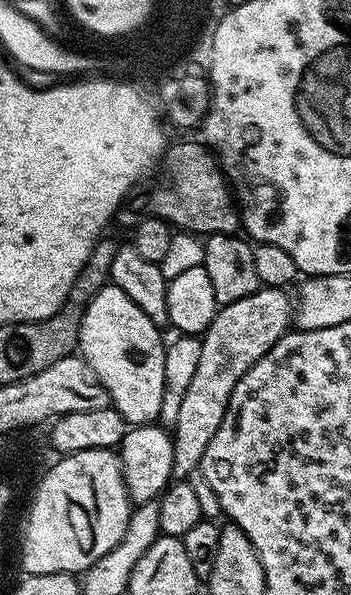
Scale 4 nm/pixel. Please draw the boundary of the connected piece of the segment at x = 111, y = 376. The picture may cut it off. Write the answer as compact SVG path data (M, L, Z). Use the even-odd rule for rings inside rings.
M111 284L100 289L84 308L84 318L80 322L79 357L83 358L94 376L98 376L100 383L108 389L111 405L123 416L129 427L147 426L160 417L166 347L165 340L160 339L160 332L161 327L122 288Z

